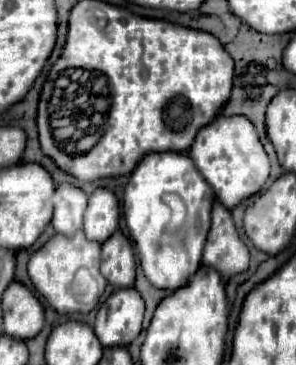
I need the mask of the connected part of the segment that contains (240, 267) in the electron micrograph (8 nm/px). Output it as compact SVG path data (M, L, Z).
M214 201L212 205L212 227L202 255L202 265L214 267L224 279L248 269L250 255L244 241L238 237L230 211Z

